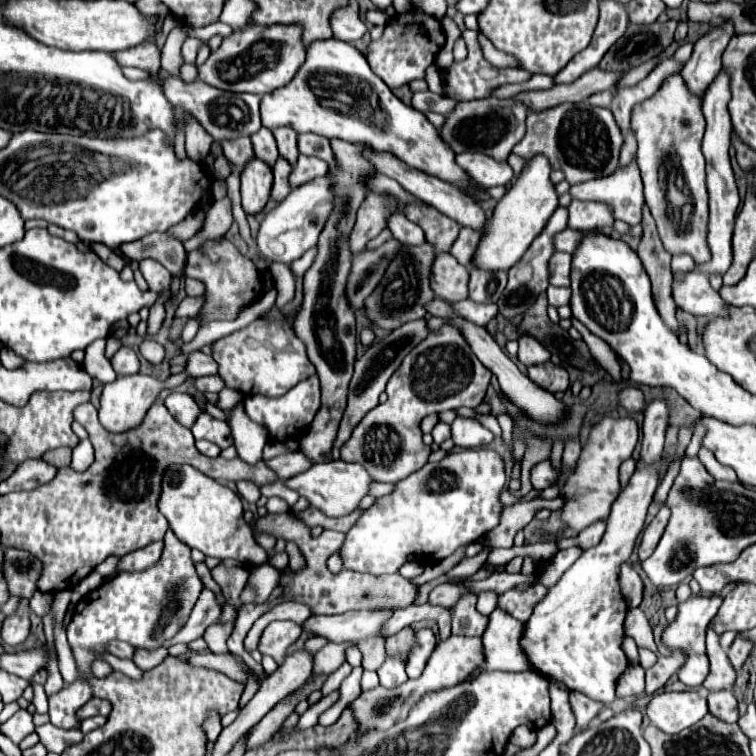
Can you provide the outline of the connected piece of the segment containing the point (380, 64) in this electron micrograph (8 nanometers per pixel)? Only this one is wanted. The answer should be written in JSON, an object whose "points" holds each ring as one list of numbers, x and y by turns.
{"points":[[412,6,408,12,398,14,396,18,390,18,390,22,384,28,382,38,370,40,366,60,376,76,380,76,392,90,400,88,416,78,426,76,426,68,436,60,438,52,444,48,446,36,440,26,440,20,434,16,428,16,420,8]]}

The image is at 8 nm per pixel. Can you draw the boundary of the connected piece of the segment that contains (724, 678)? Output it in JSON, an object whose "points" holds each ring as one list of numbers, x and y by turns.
{"points":[[708,630,708,636,706,636,706,650,708,650,708,658,710,658,710,674,704,680,704,688,708,692,732,688,734,680,736,680,736,672,726,656,726,652,718,644,718,634,714,634,712,630]]}

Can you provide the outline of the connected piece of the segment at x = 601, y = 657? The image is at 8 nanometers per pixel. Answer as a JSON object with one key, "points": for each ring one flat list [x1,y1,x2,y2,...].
{"points":[[660,464,632,474,628,486,612,502,612,512,606,520,606,532,600,544,586,550,548,590,534,608,520,640,534,670,604,704,616,698,616,682,628,668,628,658,620,648,624,616,628,612,618,584,620,566,630,558,644,526,658,484,658,472]]}

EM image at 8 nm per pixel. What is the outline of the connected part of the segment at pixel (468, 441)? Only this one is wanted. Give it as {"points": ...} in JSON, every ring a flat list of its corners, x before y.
{"points":[[456,418,452,422,452,440,458,448,475,449,488,445,493,434,484,428,476,418]]}

